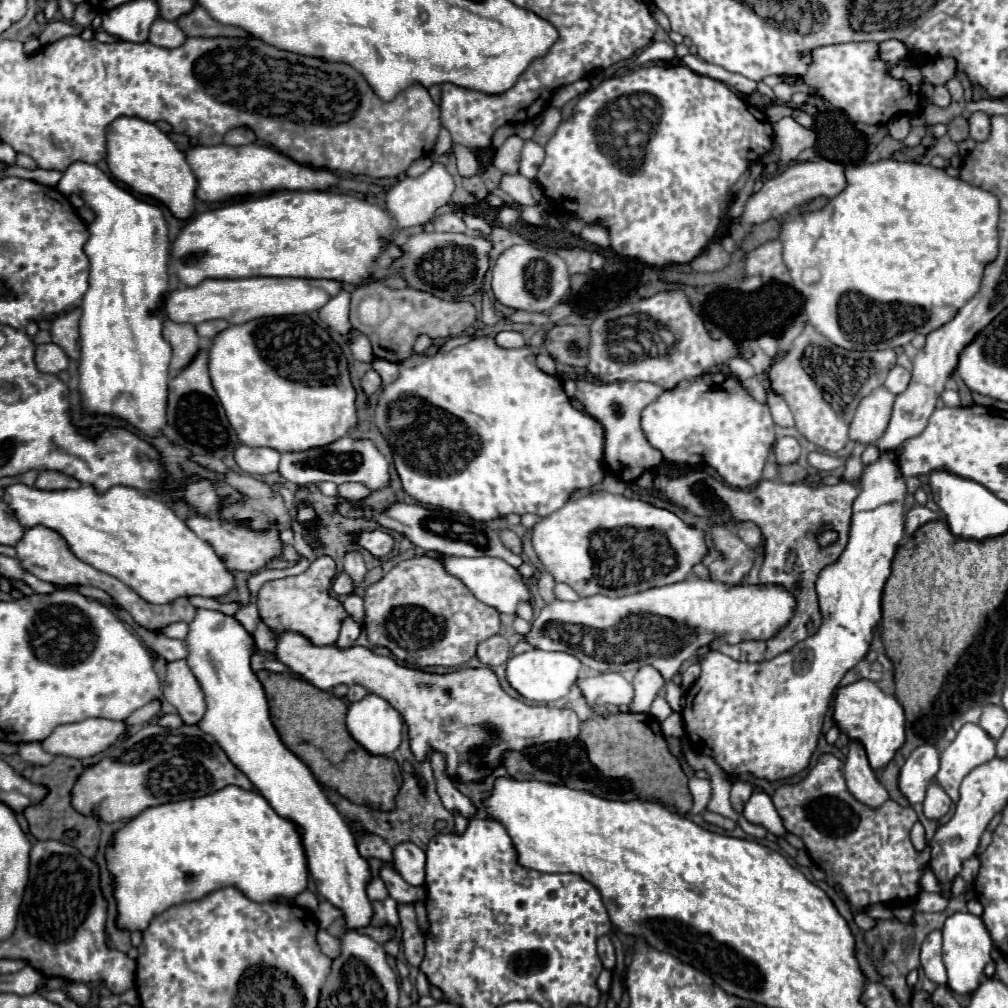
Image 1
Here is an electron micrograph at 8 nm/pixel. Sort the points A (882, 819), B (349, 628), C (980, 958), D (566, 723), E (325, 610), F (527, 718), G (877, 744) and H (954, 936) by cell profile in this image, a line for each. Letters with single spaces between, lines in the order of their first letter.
A
B
C H
D F
E
G

